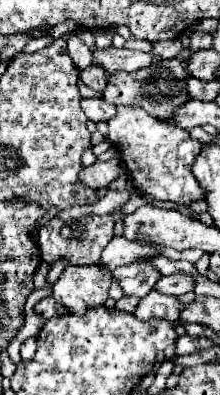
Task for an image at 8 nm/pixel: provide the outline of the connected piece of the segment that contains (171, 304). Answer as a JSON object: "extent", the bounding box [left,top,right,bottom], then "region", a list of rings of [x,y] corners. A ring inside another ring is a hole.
{"extent":[134,290,182,322],"region":[[[152,290],[146,298],[140,300],[134,316],[142,322],[148,322],[150,318],[168,318],[168,322],[176,322],[178,314],[182,312],[182,304],[174,296],[164,296],[156,290]]]}

